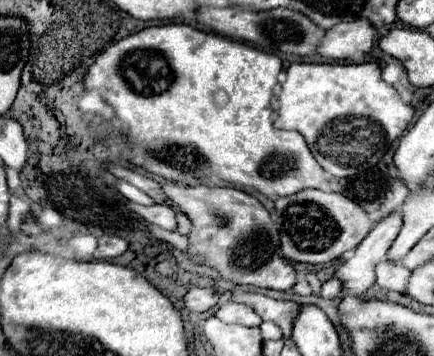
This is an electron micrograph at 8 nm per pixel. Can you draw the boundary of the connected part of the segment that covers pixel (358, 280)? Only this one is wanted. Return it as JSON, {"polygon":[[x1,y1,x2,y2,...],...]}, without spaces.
{"polygon":[[392,212,388,216,384,216,374,230,358,244,356,254,338,266,338,270,334,272,336,278,342,280,344,284,344,292,352,292,356,296,360,296,362,292,366,292,376,276,374,276,374,266,384,260,392,240,398,236,402,228,402,216,400,212]]}

